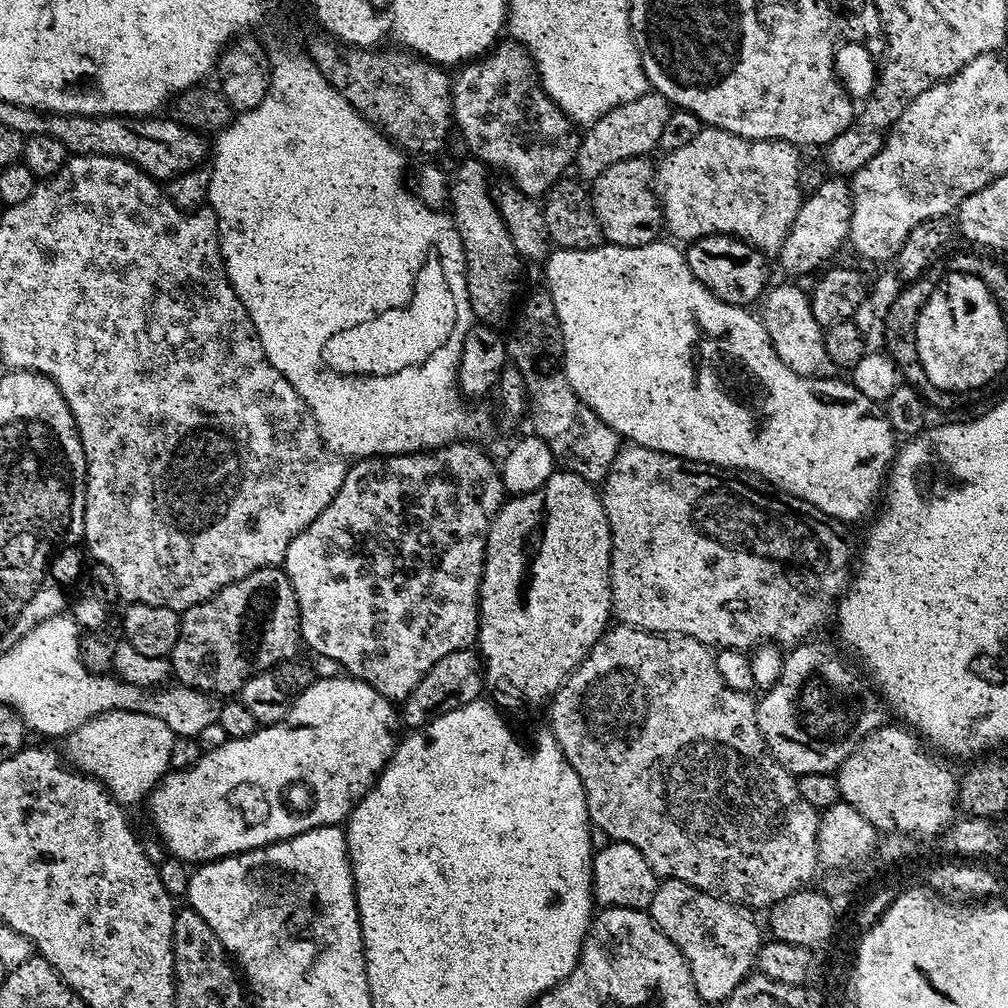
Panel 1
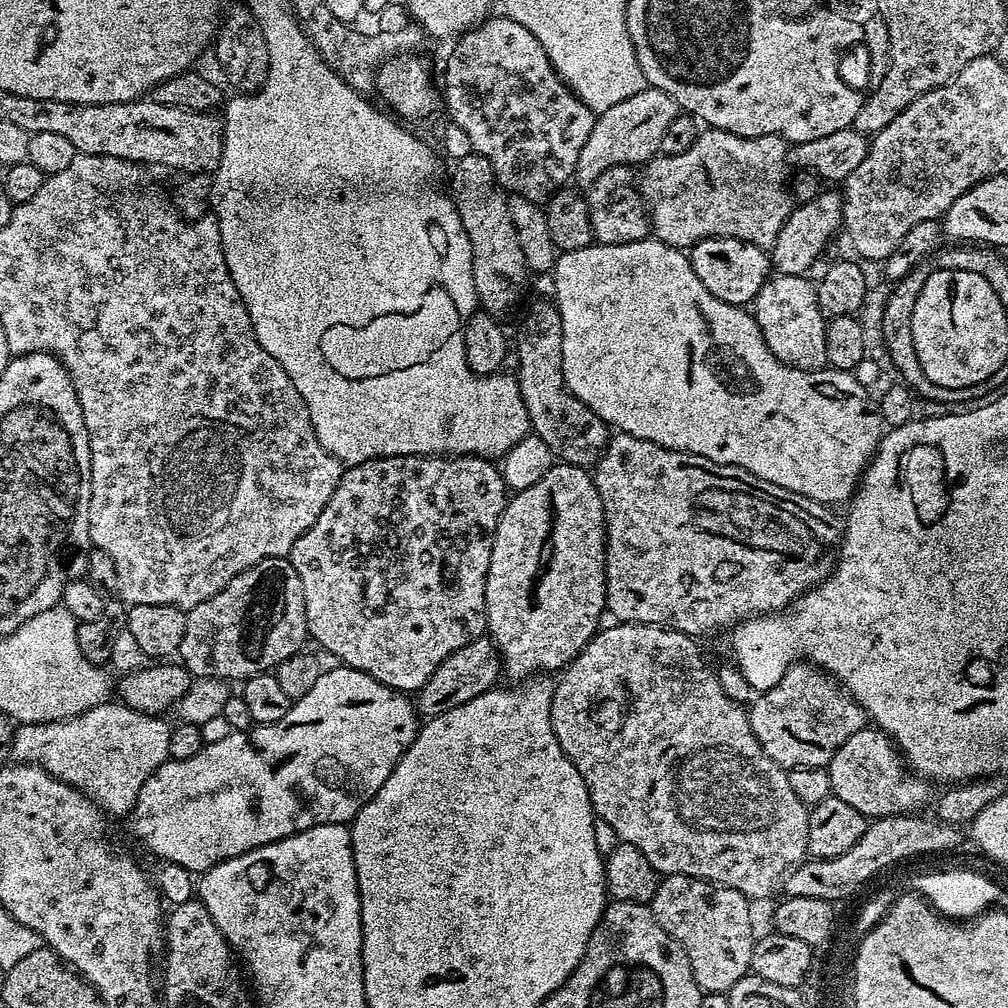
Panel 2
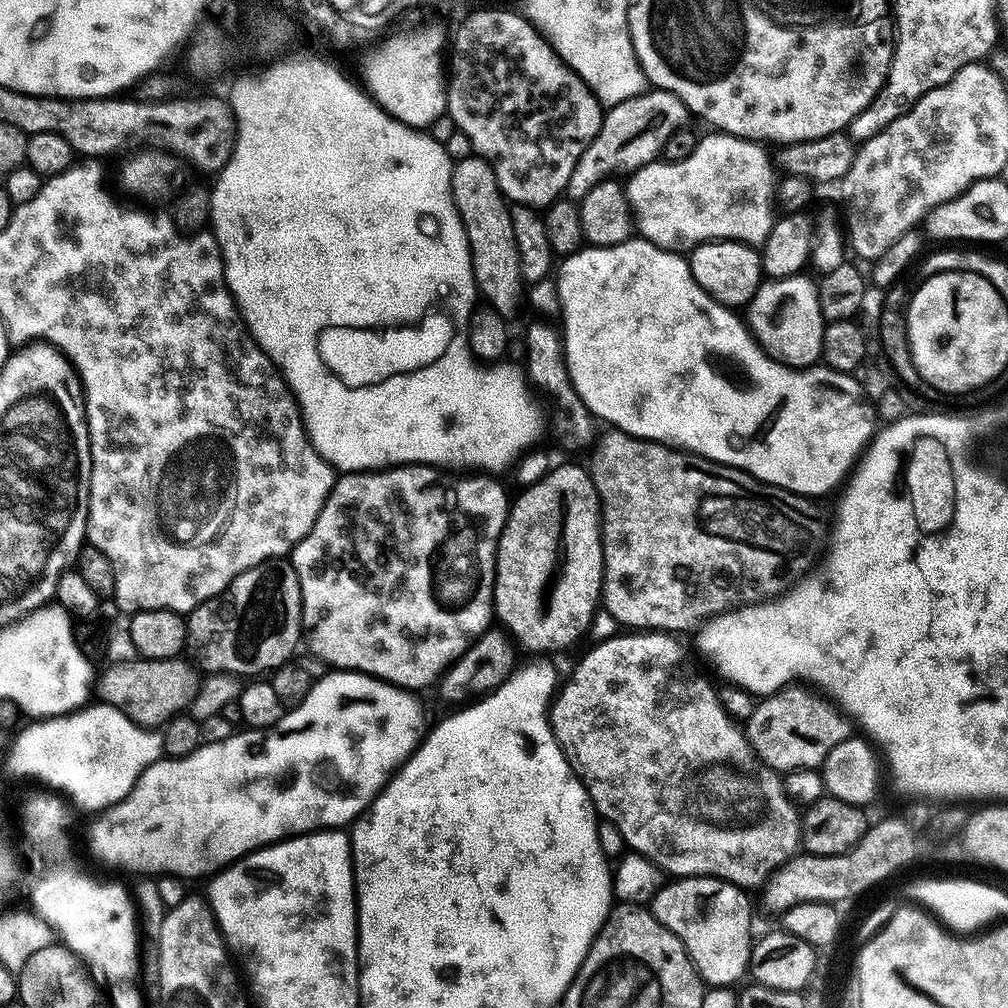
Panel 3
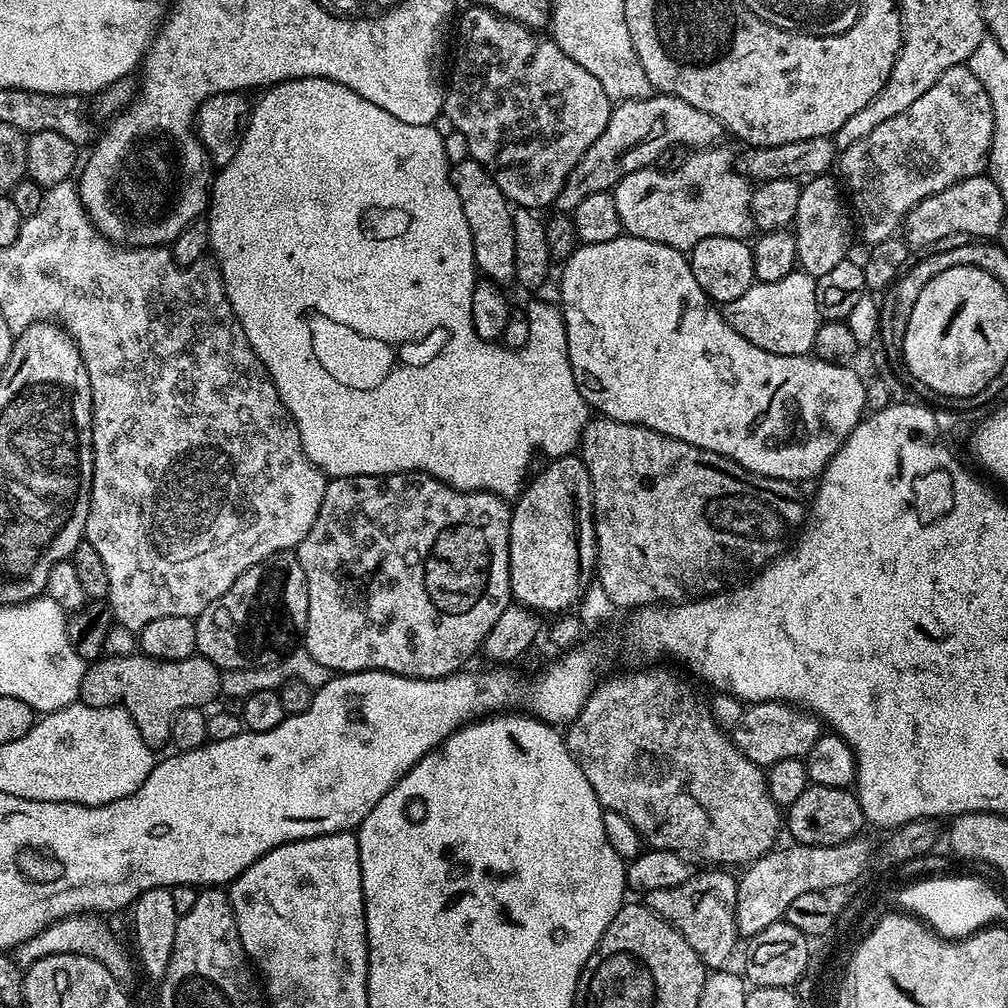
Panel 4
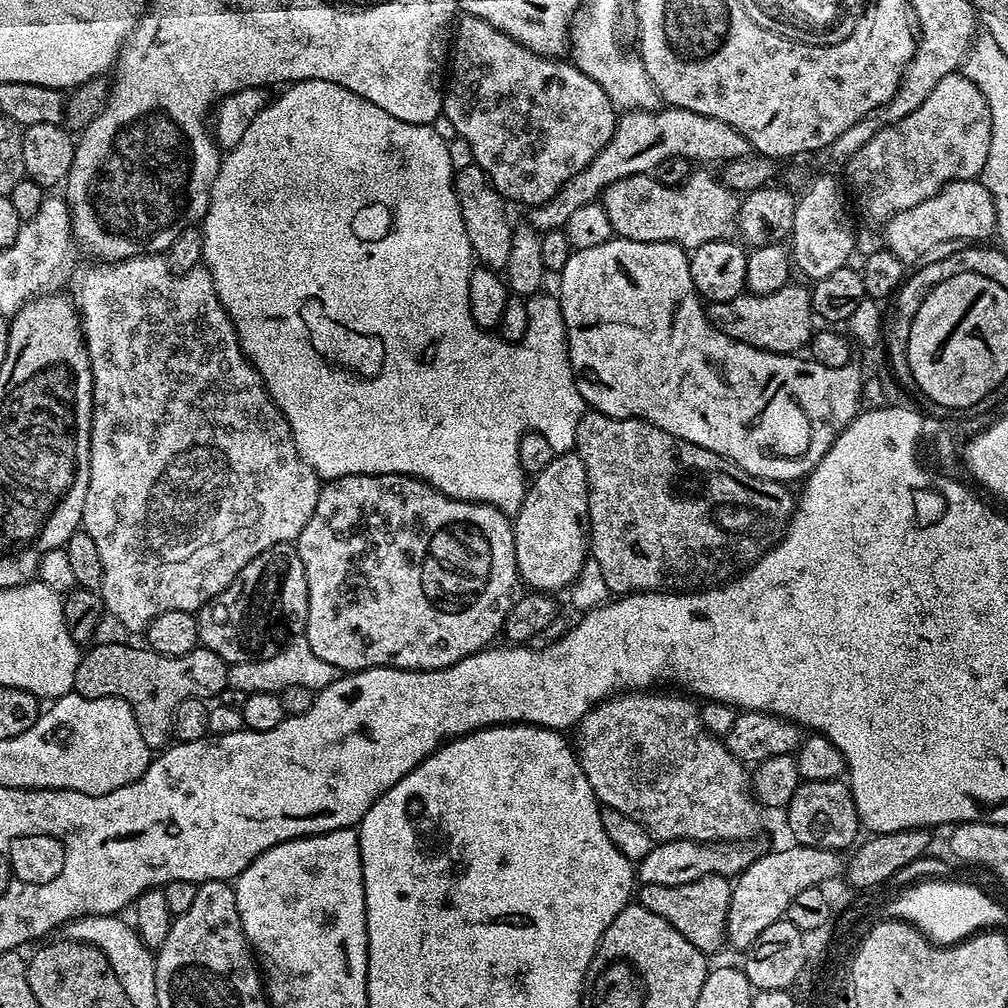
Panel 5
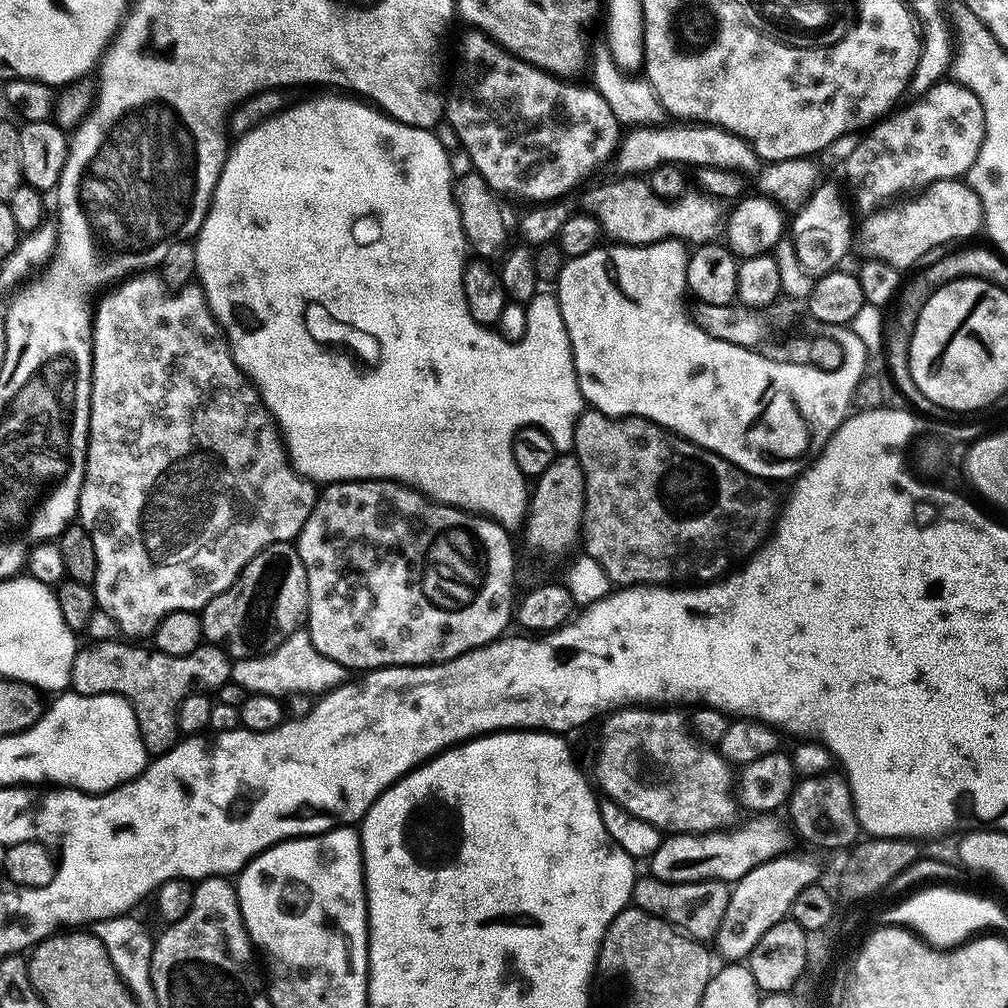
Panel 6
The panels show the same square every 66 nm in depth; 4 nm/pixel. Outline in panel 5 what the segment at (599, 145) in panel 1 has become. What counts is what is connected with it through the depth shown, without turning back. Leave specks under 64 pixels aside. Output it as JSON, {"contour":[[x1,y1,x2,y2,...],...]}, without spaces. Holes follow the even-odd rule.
{"contour":[[661,107,654,112,624,112,617,119,610,142,574,178,570,178,545,204,535,205,526,216,527,223,543,234,552,229,563,229,566,218,578,206,593,203,614,182,627,176,655,173,656,167,666,158,681,156,690,162,696,160,728,160,735,162,753,151,752,144,734,126,718,118,694,114,690,110]]}

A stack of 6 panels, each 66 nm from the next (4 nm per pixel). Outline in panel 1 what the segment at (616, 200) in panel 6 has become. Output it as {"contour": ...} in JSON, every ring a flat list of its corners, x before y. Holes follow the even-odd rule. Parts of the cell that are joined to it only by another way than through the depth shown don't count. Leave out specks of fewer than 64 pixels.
{"contour":[[701,127,694,142,682,146,682,150,663,153,654,168,654,187,664,209,667,235,683,242,701,240,703,236,735,236,765,254,779,254,802,203,802,159,796,152,797,145,784,140,747,140,721,128]]}

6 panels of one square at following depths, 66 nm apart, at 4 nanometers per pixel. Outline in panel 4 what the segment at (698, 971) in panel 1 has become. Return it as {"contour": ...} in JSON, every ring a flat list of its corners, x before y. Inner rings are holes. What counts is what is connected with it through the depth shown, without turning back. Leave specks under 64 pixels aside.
{"contour":[[708,870,693,875,691,880,682,882,666,890,654,890,647,893,646,906,651,912,672,925,690,942,694,954,704,963,705,969,720,970,736,952,736,886,737,877,728,870]]}

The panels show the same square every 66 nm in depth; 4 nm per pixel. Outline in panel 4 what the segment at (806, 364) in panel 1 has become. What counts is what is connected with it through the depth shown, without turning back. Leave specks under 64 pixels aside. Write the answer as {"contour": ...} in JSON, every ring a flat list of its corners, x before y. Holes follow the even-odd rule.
{"contour":[[793,270,776,283,754,282,743,296,721,305,723,320,752,345,779,356,804,356,812,352,822,317,817,308,817,286,813,276]]}

